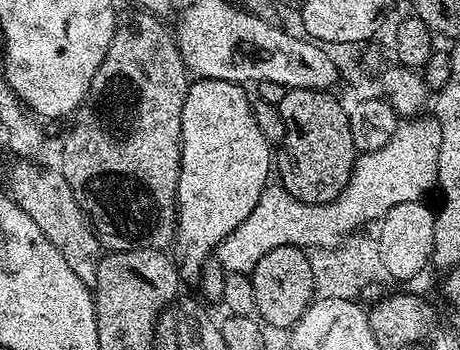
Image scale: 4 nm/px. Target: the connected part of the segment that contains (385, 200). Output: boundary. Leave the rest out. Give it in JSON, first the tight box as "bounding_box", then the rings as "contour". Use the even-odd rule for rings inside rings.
{"bounding_box":[215,117,442,274],"contour":[[[423,117],[402,119],[385,146],[360,153],[353,161],[353,173],[347,186],[331,202],[326,204],[299,202],[299,198],[287,194],[287,190],[282,188],[280,183],[270,183],[263,190],[263,194],[259,194],[259,202],[255,202],[255,210],[251,210],[251,214],[247,214],[247,218],[243,218],[243,222],[239,222],[239,226],[235,226],[235,230],[231,230],[231,234],[227,234],[227,238],[223,238],[223,242],[217,245],[215,258],[222,263],[226,272],[252,274],[255,266],[259,266],[259,258],[263,258],[263,254],[271,250],[276,250],[278,246],[295,246],[306,250],[337,249],[360,229],[357,228],[360,224],[365,224],[368,220],[380,221],[392,207],[399,206],[400,203],[424,199],[425,194],[430,189],[433,190],[437,183],[442,126],[436,117]]]}

